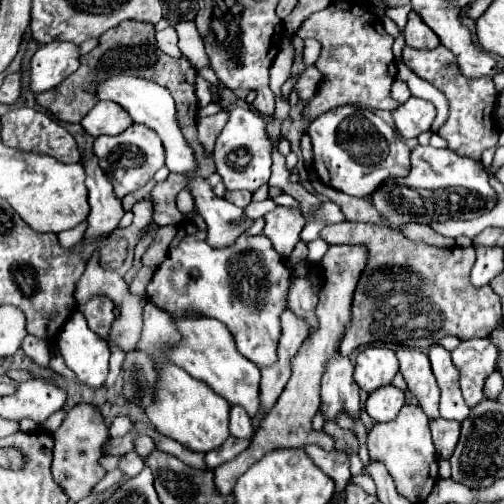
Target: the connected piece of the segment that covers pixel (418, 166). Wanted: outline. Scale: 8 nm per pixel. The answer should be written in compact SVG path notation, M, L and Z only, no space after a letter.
M417 146L411 152L411 172L407 178L389 180L383 184L371 198L375 208L389 220L389 224L405 224L405 222L445 222L445 220L473 220L487 212L491 212L497 206L497 192L489 184L489 170L479 162L465 158L461 154L453 154L449 148L433 148L433 146Z

